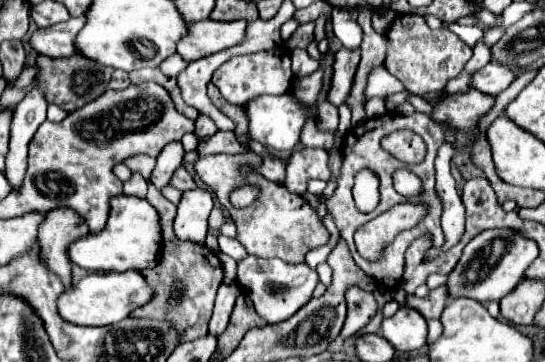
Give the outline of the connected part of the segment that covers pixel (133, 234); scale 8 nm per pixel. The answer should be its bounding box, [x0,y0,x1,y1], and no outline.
[69,195,161,271]

